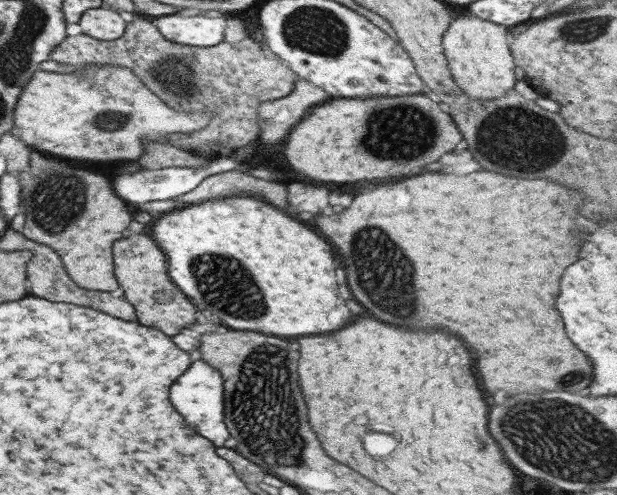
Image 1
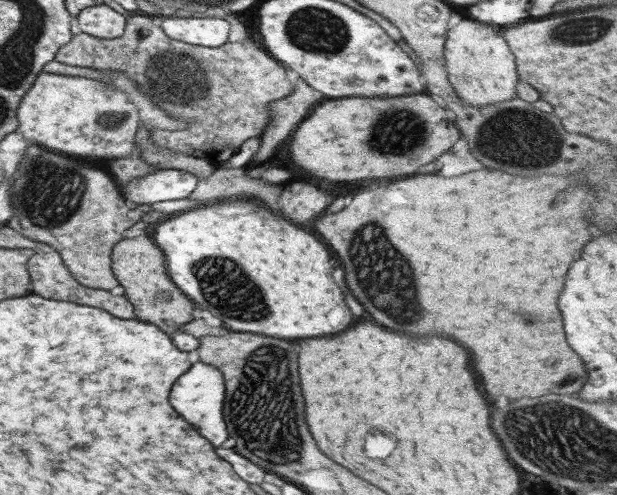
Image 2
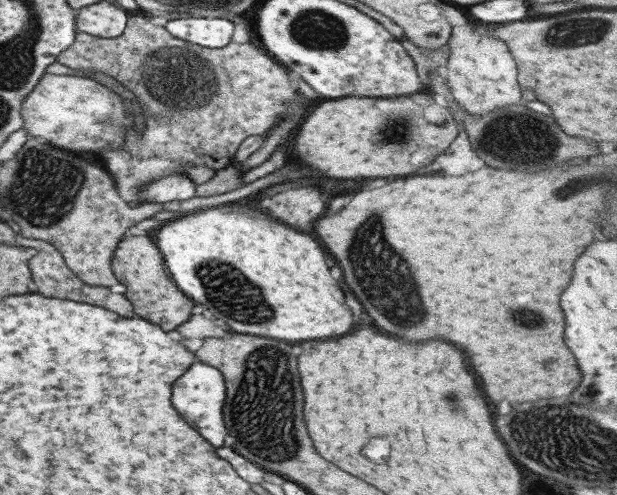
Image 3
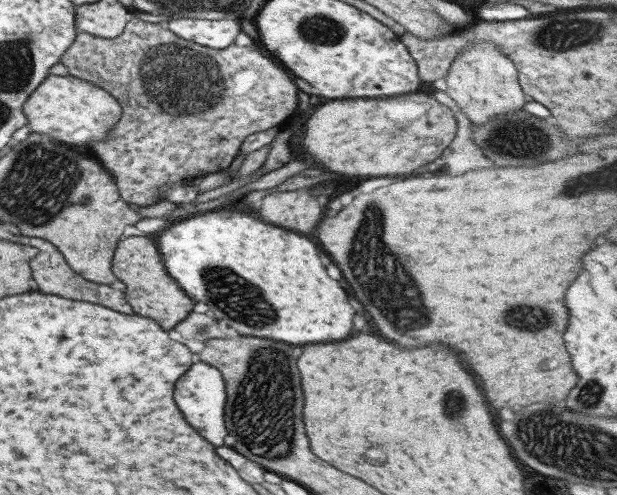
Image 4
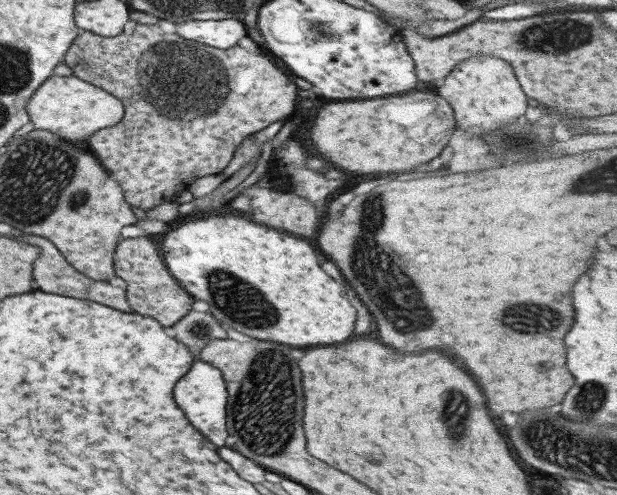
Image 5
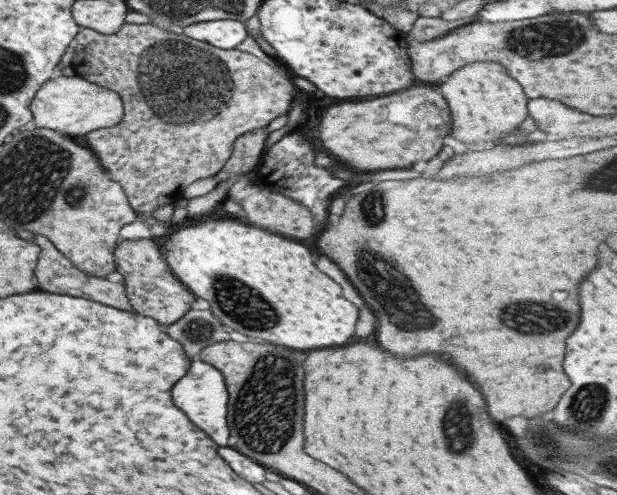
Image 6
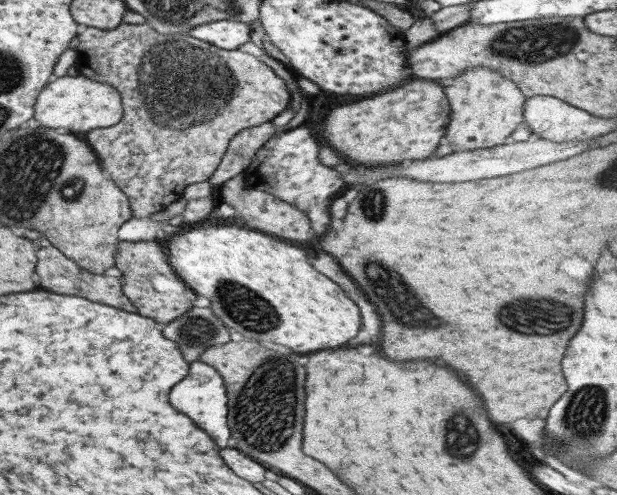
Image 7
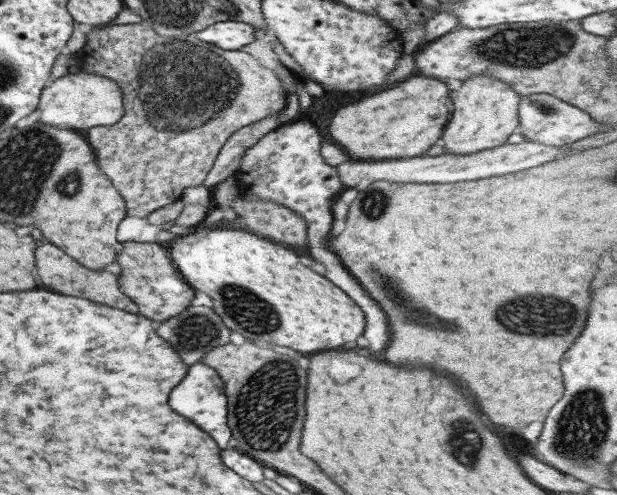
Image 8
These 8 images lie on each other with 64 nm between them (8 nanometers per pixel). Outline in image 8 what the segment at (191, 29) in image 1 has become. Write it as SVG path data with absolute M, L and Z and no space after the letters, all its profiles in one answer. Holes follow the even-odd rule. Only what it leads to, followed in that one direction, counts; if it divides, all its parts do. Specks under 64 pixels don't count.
M219 21L193 35L218 49L239 51L241 47L253 42L256 34L256 30L245 22Z

